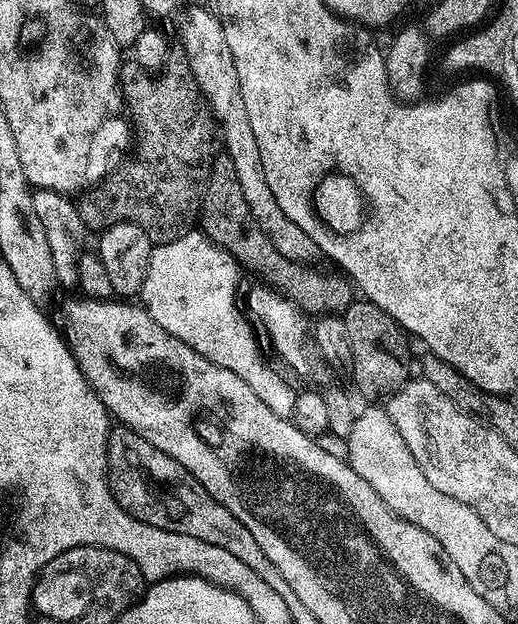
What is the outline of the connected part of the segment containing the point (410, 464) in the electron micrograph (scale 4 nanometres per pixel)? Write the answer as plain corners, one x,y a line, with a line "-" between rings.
378,406
360,409
355,414
346,444
346,459
356,475
360,475
360,479
364,479
376,491
376,495
380,495
382,502
392,512
408,523
428,531
428,535
432,535
432,539
436,539
436,543
448,551
448,559
460,567
460,575
468,579
477,593
485,594
487,590
480,579
479,566
488,552
499,548
500,542
496,535
492,535
492,531
488,531
488,527
484,527
484,519
480,519
472,507
444,495
444,491
436,491
436,487
424,479
424,471
420,471
385,408

